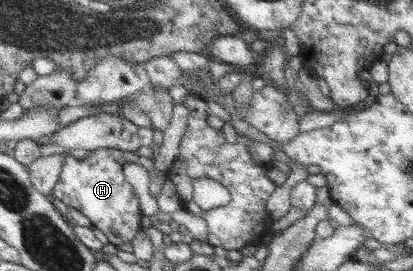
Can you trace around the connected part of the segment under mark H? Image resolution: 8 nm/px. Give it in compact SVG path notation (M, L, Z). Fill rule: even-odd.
M98 149L81 160L67 159L61 175L61 182L52 193L54 198L62 200L70 207L75 207L89 217L94 226L101 229L110 239L111 248L122 243L132 244L143 228L144 213L140 209L140 199L124 175L126 163L137 163L147 168L152 179L150 193L154 198L162 195L164 183L168 181L168 171L156 170L152 158L121 149Z

